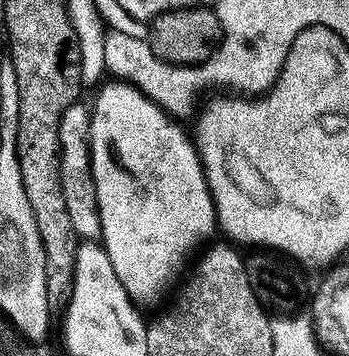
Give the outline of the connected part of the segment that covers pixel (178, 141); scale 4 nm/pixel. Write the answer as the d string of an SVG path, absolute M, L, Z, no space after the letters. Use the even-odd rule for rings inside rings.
M109 79L101 87L93 97L93 106L87 109L89 171L93 176L94 203L97 205L101 224L99 243L105 248L105 257L117 276L114 277L116 284L123 287L134 306L160 306L163 298L182 276L181 268L184 267L189 252L209 232L214 232L215 218L209 188L201 172L201 162L194 144L186 130L184 133L177 126L180 124L176 120L171 119L164 109L134 85Z

